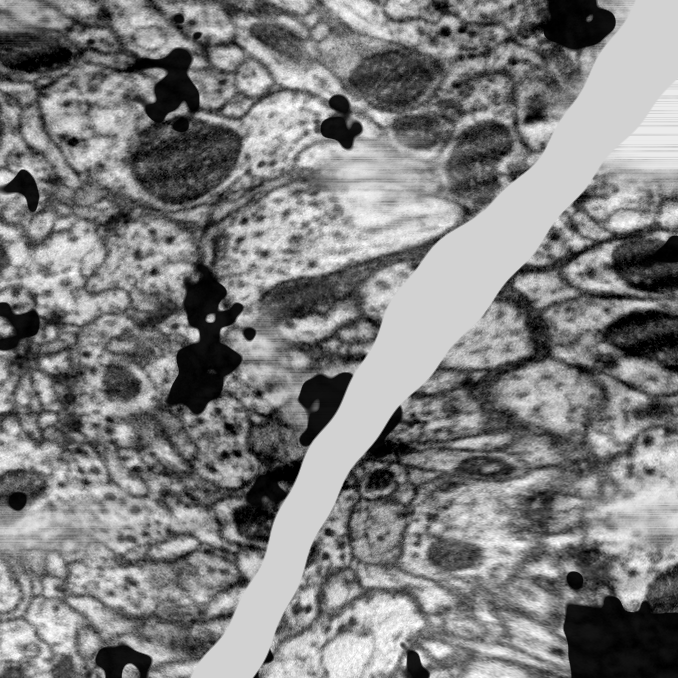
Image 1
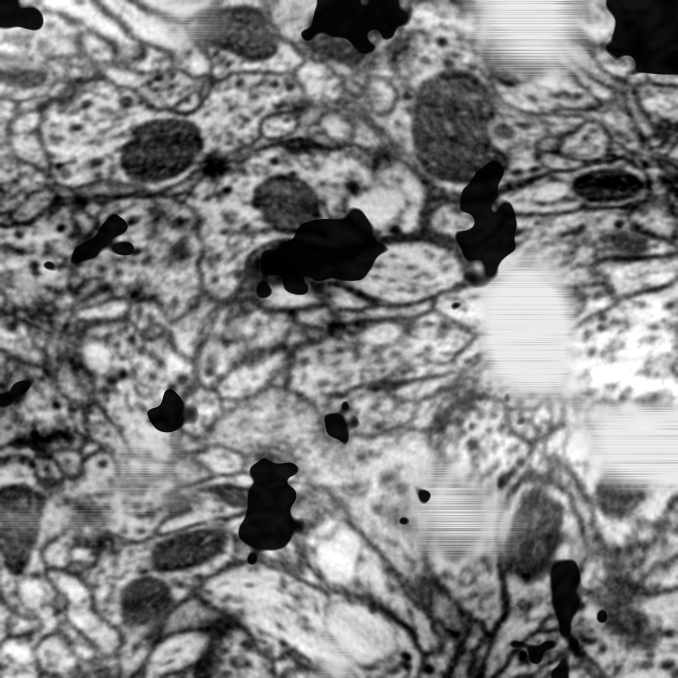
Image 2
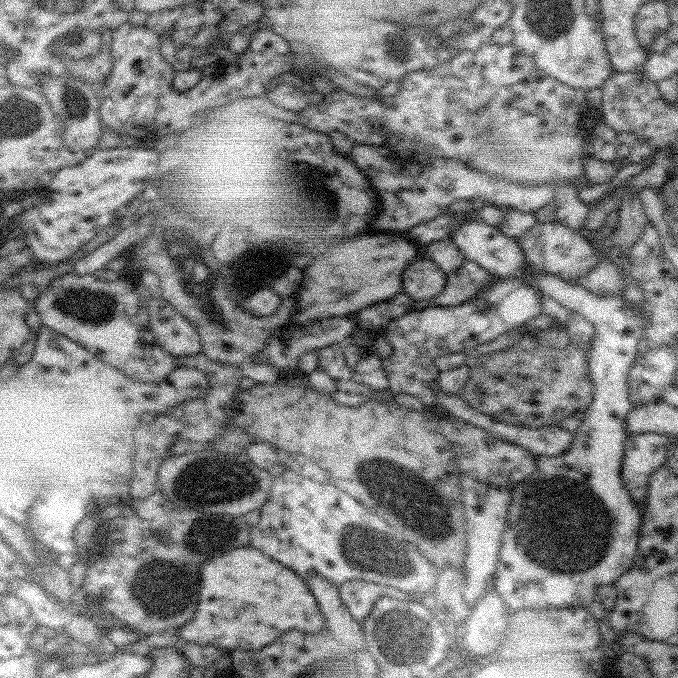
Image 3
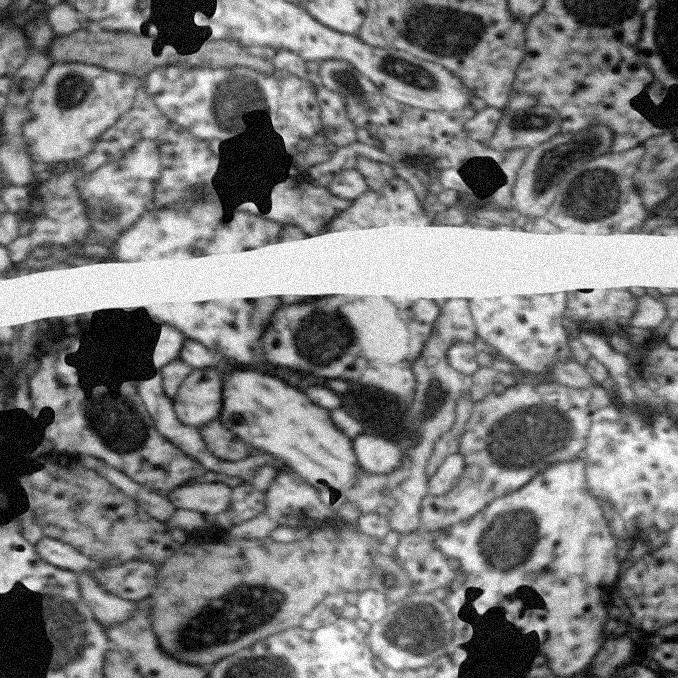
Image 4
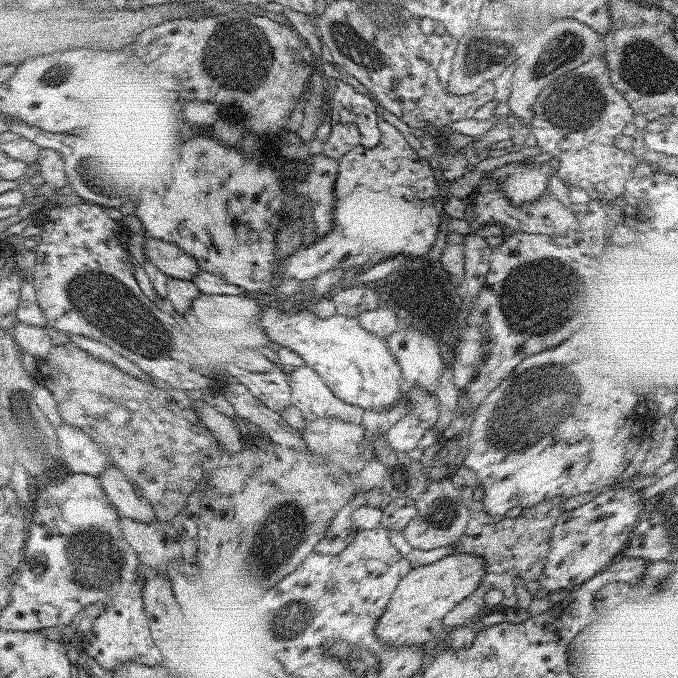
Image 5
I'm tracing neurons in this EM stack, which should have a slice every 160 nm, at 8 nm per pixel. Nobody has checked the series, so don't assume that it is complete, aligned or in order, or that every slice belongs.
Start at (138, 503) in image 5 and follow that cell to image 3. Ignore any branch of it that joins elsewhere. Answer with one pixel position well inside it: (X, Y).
(487, 510)

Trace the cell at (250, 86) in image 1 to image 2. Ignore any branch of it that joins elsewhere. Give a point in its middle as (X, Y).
(152, 29)

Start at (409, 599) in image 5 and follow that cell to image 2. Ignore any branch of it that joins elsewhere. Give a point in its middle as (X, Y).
(364, 650)

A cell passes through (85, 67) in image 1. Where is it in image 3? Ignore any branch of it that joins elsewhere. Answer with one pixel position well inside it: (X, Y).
(136, 96)

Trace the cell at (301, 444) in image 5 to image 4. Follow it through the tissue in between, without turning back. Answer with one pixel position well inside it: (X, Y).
(210, 498)

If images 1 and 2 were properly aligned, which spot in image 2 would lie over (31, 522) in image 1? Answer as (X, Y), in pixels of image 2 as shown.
(44, 538)

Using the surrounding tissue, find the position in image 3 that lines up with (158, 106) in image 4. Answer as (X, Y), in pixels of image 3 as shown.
(477, 43)

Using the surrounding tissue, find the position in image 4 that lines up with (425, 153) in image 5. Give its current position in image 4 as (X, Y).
(433, 207)

